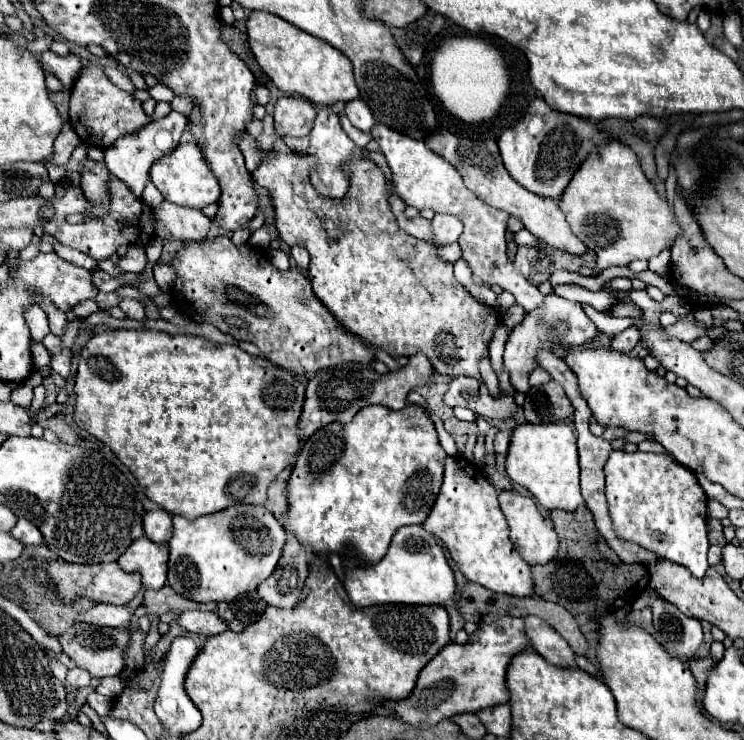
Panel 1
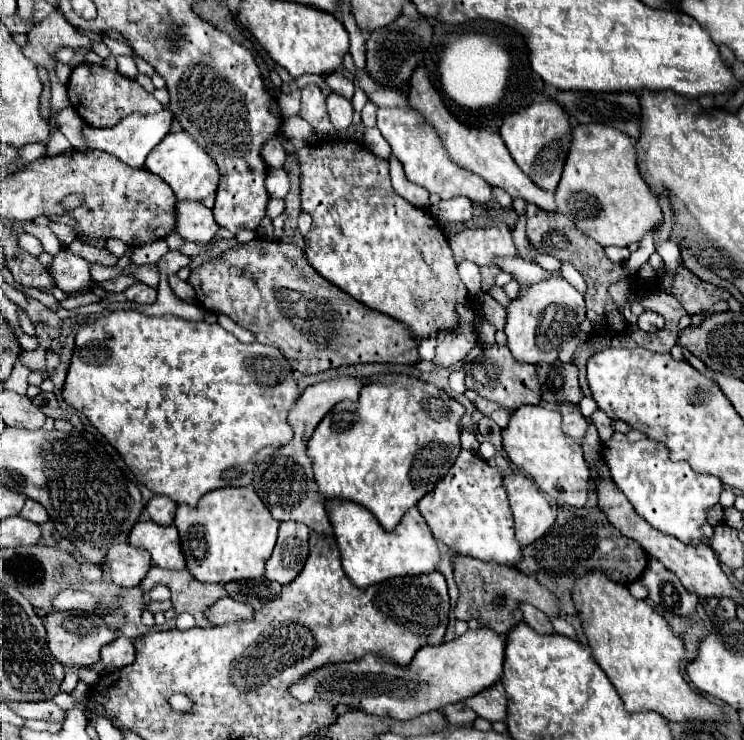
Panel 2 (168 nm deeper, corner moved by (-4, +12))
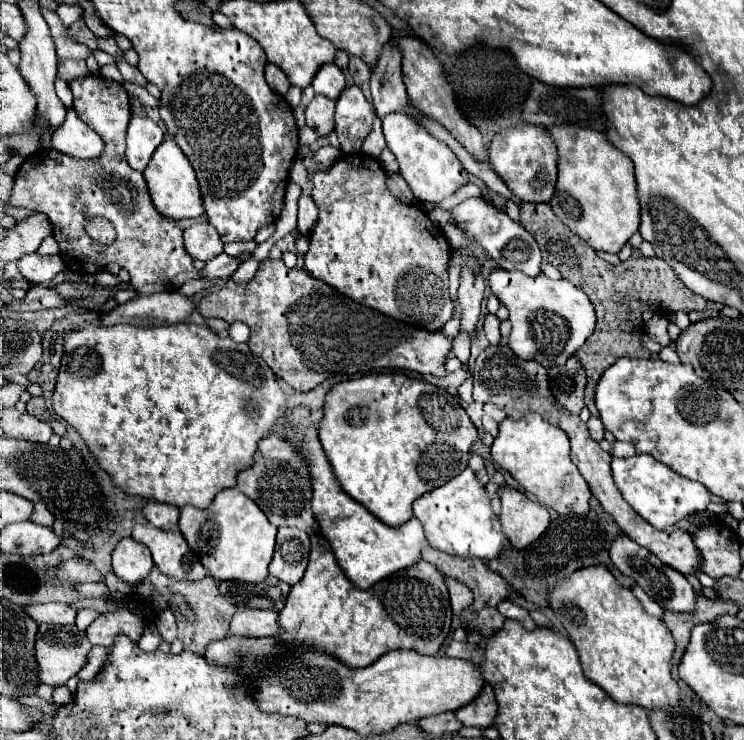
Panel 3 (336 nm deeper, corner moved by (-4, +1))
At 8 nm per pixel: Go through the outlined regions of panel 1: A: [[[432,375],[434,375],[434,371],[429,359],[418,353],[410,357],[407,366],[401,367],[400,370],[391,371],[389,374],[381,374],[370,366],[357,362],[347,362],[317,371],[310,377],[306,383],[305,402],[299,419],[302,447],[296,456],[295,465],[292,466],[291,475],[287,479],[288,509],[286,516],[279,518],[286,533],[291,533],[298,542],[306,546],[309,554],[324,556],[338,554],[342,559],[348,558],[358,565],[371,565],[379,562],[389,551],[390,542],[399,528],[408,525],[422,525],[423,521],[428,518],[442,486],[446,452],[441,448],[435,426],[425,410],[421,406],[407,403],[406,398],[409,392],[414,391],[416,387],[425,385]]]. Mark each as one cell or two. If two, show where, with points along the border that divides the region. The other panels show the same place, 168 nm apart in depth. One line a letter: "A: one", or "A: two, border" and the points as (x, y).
A: two, border (407, 403), (400, 409), (380, 404), (366, 405), (347, 423), (333, 421), (302, 441)

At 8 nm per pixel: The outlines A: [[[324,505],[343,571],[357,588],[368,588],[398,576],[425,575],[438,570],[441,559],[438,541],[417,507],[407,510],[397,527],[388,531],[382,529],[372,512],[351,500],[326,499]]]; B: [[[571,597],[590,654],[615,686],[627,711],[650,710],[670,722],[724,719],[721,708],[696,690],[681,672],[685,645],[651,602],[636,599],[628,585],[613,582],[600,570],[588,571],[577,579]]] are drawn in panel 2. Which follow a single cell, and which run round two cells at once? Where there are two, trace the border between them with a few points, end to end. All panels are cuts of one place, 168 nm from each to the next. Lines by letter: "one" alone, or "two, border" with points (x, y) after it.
A: one
B: one

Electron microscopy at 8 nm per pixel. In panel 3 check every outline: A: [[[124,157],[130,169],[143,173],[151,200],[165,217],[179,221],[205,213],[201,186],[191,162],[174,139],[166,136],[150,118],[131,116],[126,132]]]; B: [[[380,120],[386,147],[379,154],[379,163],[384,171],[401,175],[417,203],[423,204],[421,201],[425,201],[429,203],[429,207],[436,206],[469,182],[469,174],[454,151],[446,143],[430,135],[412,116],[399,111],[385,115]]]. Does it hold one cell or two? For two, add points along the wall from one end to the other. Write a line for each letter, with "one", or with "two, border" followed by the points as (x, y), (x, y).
A: two, border (165, 135), (153, 151), (142, 172)
B: two, border (386, 145), (395, 157), (400, 173)

